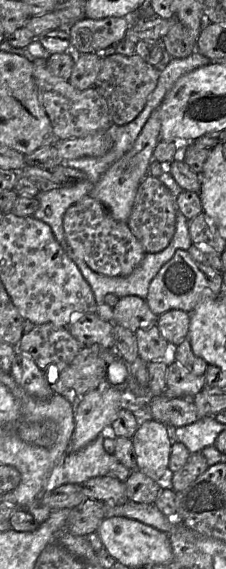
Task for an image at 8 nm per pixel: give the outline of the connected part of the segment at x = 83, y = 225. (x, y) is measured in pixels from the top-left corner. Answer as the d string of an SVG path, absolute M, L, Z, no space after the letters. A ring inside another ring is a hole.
M86 196L70 206L63 218L63 227L70 249L93 271L106 276L128 276L141 263L146 252L128 225L112 217L95 198Z

